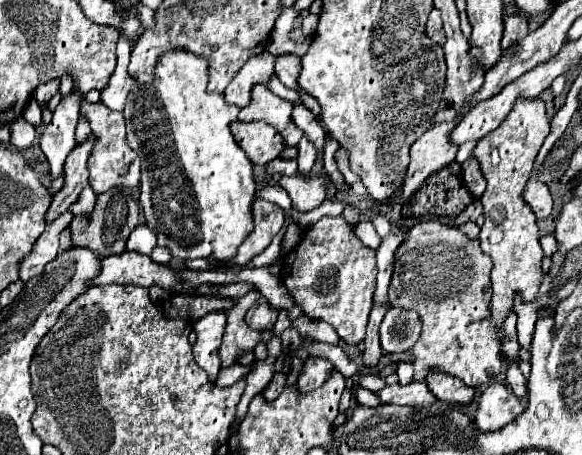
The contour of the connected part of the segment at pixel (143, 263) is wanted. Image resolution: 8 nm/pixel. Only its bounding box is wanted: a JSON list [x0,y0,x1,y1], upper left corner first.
[88,252,186,292]

